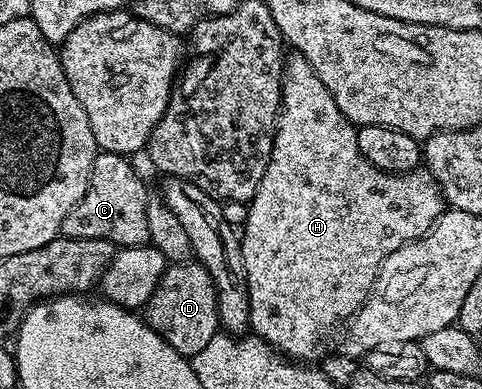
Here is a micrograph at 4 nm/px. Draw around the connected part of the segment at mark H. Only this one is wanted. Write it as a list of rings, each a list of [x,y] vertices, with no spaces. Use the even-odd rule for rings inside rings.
[[[293,51],[284,62],[284,75],[280,89],[280,116],[276,119],[276,137],[270,154],[270,162],[266,166],[266,174],[262,174],[262,182],[258,182],[258,190],[254,194],[254,198],[246,205],[248,216],[242,222],[242,231],[239,233],[242,262],[248,283],[248,297],[250,298],[248,322],[251,331],[289,360],[297,362],[319,361],[316,359],[328,348],[327,336],[340,323],[341,327],[345,322],[351,320],[353,314],[368,300],[374,282],[380,273],[380,267],[386,262],[386,258],[390,258],[390,254],[394,254],[394,250],[406,246],[411,240],[416,240],[427,234],[445,203],[435,178],[427,170],[397,174],[383,172],[382,169],[373,166],[364,157],[362,150],[358,150],[356,130],[357,125],[351,124],[342,114],[342,110],[338,110],[338,102],[334,102],[330,90],[326,90],[326,86],[322,86],[322,78],[318,78],[318,74],[314,74],[314,66],[310,66],[310,62],[306,62],[306,58],[301,52]]]

